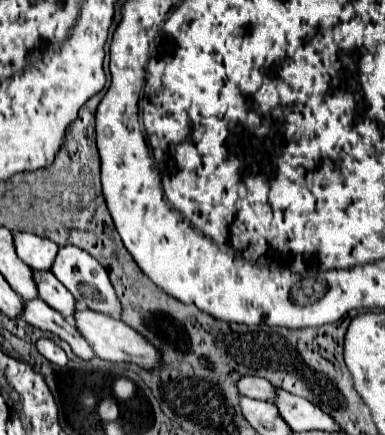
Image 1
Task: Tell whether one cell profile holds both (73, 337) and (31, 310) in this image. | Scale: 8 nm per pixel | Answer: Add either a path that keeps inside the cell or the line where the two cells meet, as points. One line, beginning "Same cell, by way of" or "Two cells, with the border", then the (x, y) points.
Same cell, by way of (70, 338)

